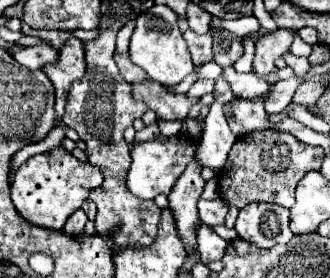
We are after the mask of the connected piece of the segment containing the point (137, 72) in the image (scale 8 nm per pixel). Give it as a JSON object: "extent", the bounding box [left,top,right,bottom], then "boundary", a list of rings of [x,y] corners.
{"extent":[114,21,146,83],"boundary":[[[132,21],[118,31],[118,37],[116,37],[116,53],[114,53],[116,65],[118,65],[122,77],[128,83],[136,83],[136,81],[142,81],[146,77],[146,73],[138,65],[134,65],[130,61],[130,57],[128,57],[128,43],[130,43],[132,31],[134,31],[134,23]]]}

